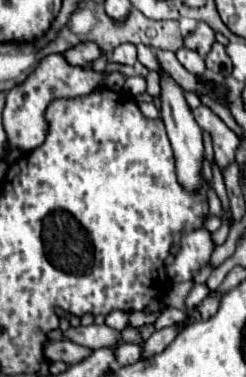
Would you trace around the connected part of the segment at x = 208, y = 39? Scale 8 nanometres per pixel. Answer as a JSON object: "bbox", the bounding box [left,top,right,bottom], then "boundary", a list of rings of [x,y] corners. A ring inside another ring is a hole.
{"bbox":[184,23,214,57],"boundary":[[[198,23],[198,27],[184,37],[184,47],[198,51],[202,57],[210,51],[214,43],[214,29],[206,23]]]}

